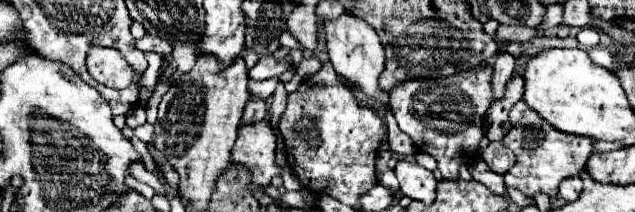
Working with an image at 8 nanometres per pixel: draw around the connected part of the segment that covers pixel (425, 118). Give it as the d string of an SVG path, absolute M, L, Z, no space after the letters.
M483 63L477 69L461 71L439 79L411 79L399 83L389 93L389 107L415 147L435 157L443 179L457 179L459 167L477 159L479 141L483 137L483 117L491 103L493 69Z

